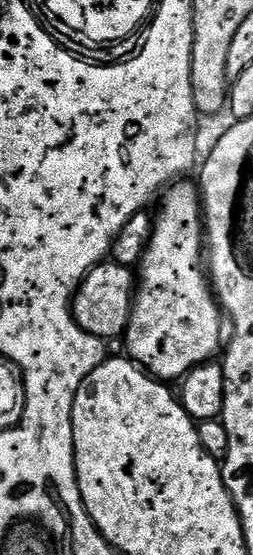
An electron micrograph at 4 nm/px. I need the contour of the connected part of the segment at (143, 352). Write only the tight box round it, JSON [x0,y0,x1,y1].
[126,182,222,382]

